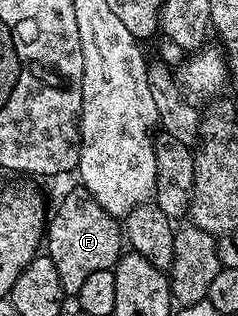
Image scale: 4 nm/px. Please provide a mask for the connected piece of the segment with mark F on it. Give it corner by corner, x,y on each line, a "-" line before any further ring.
75,187
59,203
58,210
55,213
53,210
52,216
49,218
48,228
44,234
44,249
52,259
52,263
56,263
56,272
60,274
63,294
76,295
80,291
84,279
88,279
88,275
92,275
95,271
113,269
117,265
118,258
124,252
124,233
116,218
108,211
104,211
104,207
100,207
100,203
96,203
96,199
90,192
84,188

